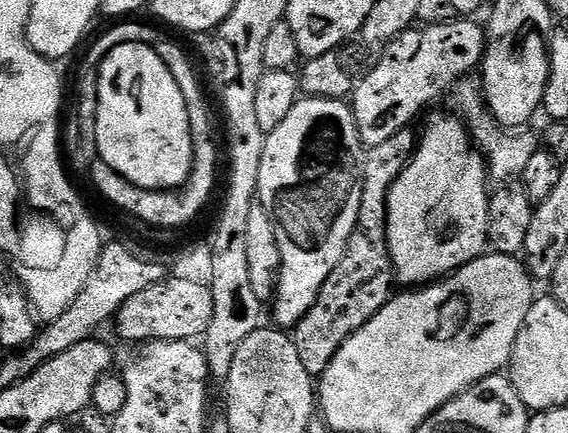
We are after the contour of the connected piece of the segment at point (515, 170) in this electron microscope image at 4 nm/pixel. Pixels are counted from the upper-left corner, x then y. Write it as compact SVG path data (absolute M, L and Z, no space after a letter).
M472 77L461 79L455 87L451 88L451 95L459 118L463 119L473 143L486 160L489 176L496 181L512 181L523 176L526 164L534 158L534 153L538 153L542 149L541 136L537 132L535 135L534 132L528 131L532 129L513 129L499 123L488 110L488 104L481 88L478 86L477 80L475 83Z

